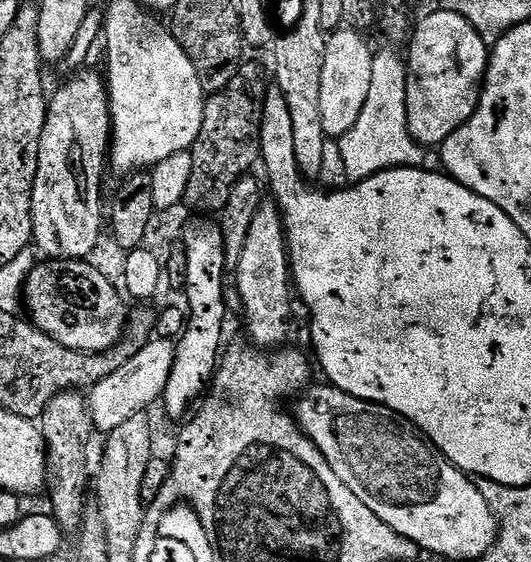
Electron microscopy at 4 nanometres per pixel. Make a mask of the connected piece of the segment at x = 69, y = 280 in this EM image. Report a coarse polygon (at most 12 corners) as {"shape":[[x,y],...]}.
{"shape":[[83,260],[37,263],[27,319],[75,352],[111,352],[125,297]]}

